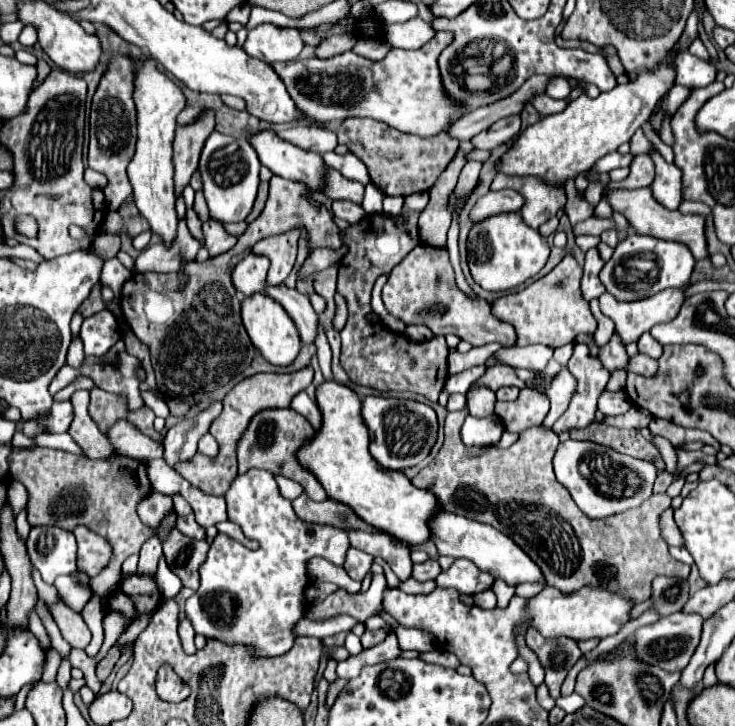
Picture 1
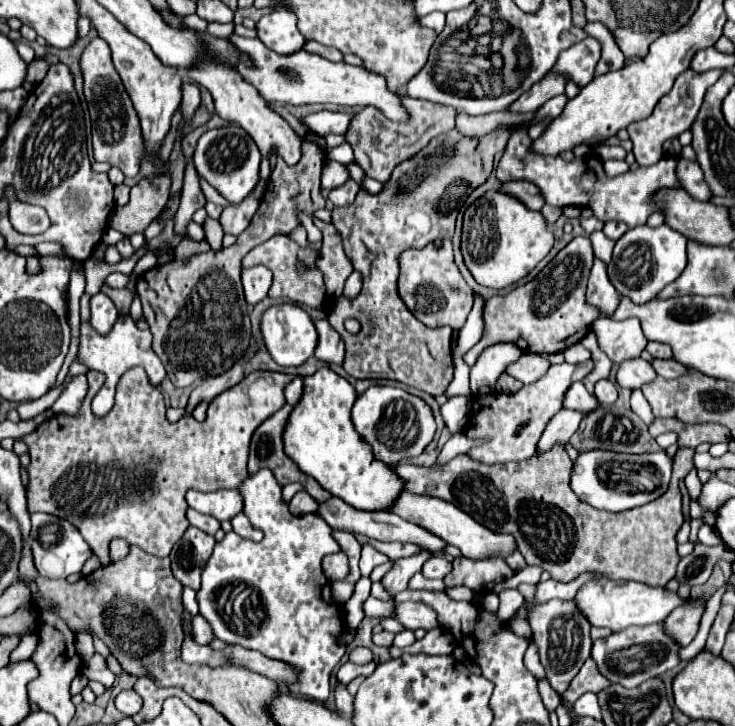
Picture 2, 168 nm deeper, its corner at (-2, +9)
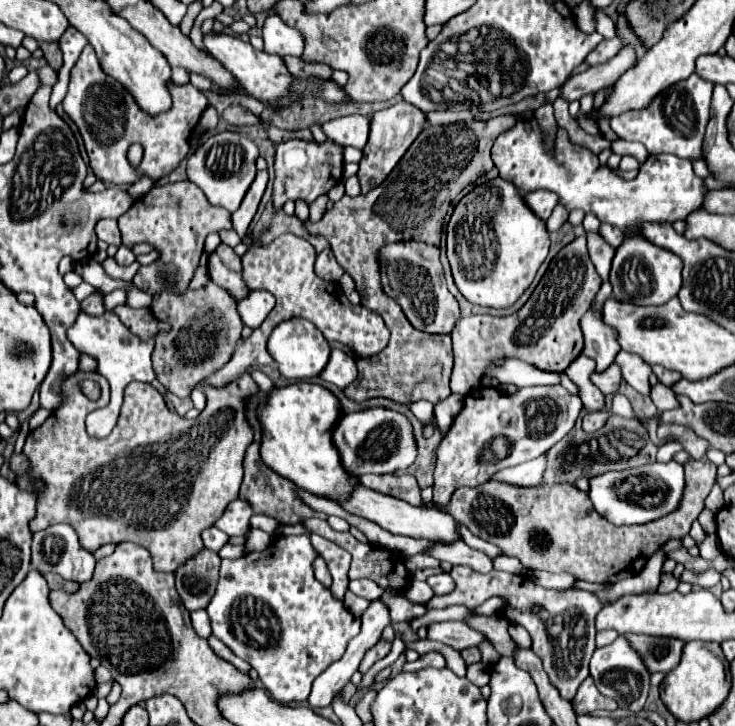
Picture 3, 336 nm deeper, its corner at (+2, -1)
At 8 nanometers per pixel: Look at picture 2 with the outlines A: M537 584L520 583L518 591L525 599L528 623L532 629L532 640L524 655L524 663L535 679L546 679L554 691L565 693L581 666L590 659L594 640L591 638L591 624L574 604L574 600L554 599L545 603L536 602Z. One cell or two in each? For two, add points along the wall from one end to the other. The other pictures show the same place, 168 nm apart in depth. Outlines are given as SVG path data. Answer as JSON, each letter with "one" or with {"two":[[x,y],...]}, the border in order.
{"A":{"two":[[531,641],[538,649],[539,660],[544,668],[546,678]]}}

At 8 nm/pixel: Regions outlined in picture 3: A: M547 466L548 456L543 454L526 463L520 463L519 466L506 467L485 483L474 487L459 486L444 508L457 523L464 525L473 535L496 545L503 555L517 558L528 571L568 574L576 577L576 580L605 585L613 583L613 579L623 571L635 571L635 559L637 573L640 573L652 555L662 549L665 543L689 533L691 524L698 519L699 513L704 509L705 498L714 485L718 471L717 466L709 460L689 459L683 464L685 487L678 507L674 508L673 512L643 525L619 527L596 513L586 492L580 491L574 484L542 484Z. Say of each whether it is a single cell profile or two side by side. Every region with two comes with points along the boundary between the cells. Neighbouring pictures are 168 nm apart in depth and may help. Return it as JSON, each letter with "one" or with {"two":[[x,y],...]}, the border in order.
{"A":{"two":[[491,479],[517,483],[520,486],[541,484]]}}

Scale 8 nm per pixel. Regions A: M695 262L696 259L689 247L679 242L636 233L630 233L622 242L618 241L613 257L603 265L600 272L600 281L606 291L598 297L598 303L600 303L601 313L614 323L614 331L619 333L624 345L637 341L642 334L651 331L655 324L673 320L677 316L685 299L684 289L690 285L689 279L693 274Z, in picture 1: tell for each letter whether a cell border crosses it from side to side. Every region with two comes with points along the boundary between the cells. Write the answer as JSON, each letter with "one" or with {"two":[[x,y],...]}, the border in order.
{"A":{"two":[[684,288],[669,287],[647,297],[632,301],[619,300],[612,293],[606,291]]}}

